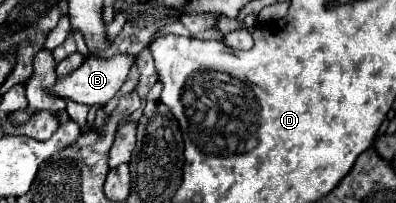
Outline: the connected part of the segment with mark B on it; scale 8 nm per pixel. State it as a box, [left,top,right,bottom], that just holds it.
[46,54,134,106]

